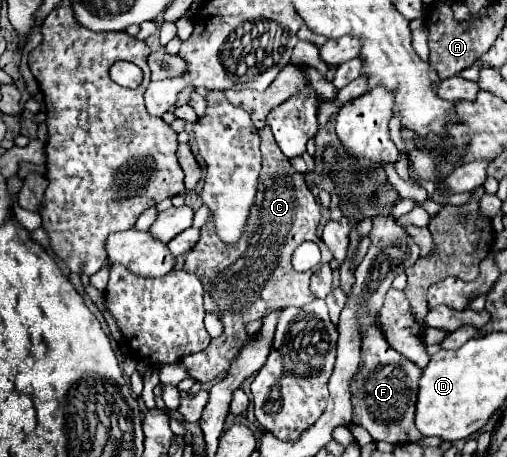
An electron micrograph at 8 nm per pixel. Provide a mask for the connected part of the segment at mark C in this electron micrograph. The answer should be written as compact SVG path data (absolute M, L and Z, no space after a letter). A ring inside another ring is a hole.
M268 125L260 129L260 139L260 189L248 217L248 231L236 247L226 247L216 237L214 225L208 219L208 223L200 231L196 247L186 255L184 261L184 271L192 271L204 283L206 307L210 307L212 313L220 315L224 323L222 335L212 339L204 351L196 355L186 355L182 359L190 377L194 379L218 379L228 373L228 367L236 361L240 349L254 339L254 335L246 331L250 315L268 315L268 311L282 309L280 303L294 303L296 307L300 307L316 299L308 289L310 277L316 269L298 273L290 263L290 257L300 243L318 243L322 249L322 263L330 263L333 259L322 239L316 235L316 227L320 221L320 205L308 191L302 173L298 173L276 147L274 135Z

